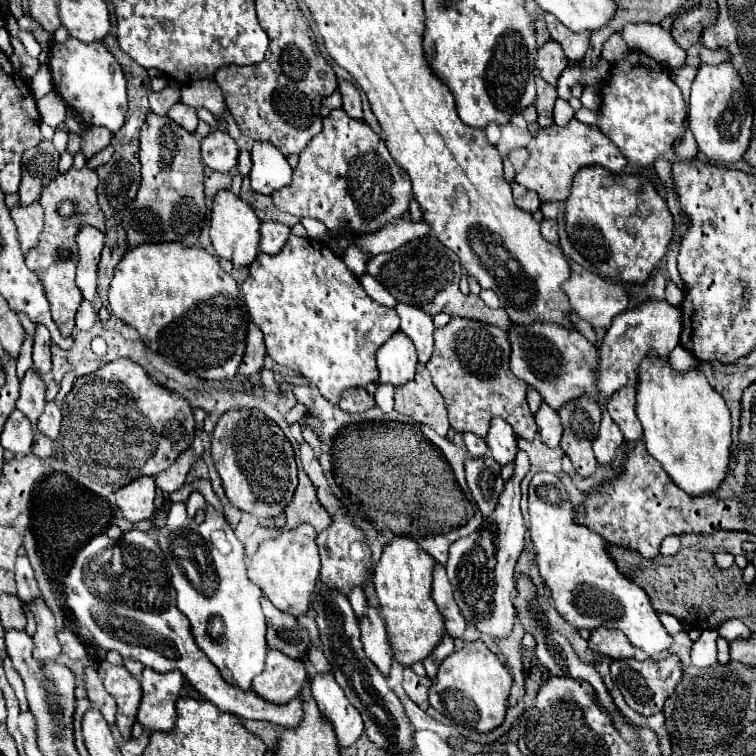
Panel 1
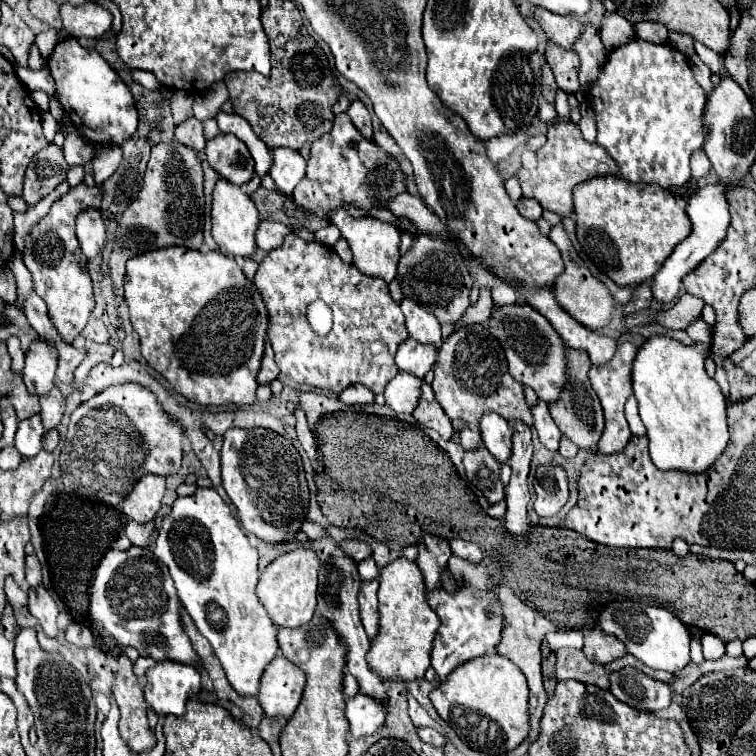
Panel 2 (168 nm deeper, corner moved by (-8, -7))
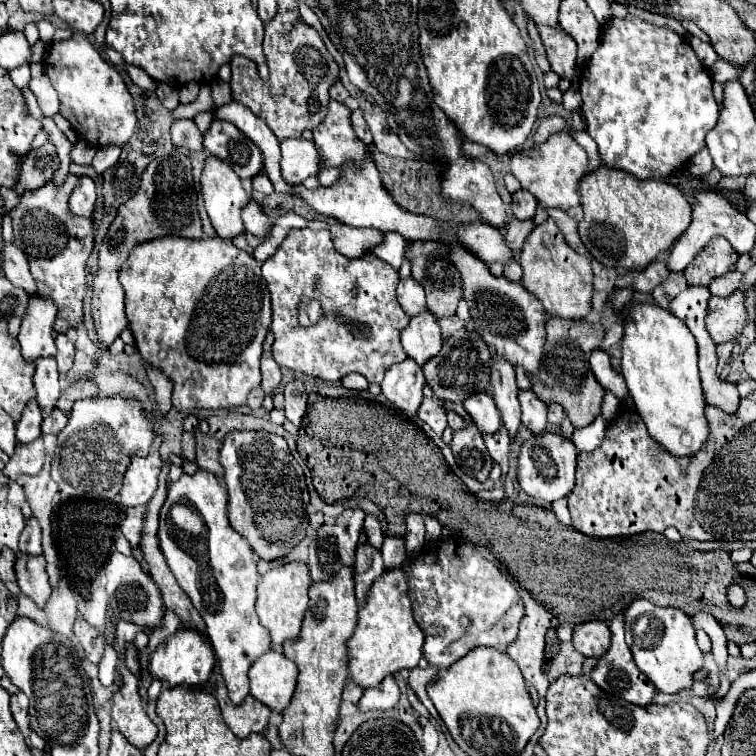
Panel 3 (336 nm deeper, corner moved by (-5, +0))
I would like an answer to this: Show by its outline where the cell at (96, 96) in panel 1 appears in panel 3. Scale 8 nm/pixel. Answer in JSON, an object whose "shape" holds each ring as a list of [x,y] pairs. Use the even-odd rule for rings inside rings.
{"shape":[[[76,31],[66,41],[52,41],[44,61],[46,75],[60,97],[60,113],[70,121],[72,129],[96,147],[124,145],[136,129],[136,109],[122,75],[112,67],[86,39]]]}

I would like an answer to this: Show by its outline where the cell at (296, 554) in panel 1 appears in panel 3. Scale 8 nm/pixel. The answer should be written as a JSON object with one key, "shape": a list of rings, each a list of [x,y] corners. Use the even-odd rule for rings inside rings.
{"shape":[[[292,561],[280,565],[266,573],[258,583],[258,597],[256,597],[256,613],[260,623],[270,631],[272,643],[282,645],[286,639],[294,639],[300,633],[300,625],[308,607],[308,587],[312,585],[308,575],[308,565]]]}

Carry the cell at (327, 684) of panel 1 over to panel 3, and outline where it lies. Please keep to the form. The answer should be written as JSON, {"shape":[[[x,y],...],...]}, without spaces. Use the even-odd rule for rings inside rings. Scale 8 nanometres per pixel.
{"shape":[[[388,675],[378,687],[364,689],[362,699],[358,701],[358,711],[368,713],[368,711],[388,711],[398,703],[400,691],[392,675]]]}

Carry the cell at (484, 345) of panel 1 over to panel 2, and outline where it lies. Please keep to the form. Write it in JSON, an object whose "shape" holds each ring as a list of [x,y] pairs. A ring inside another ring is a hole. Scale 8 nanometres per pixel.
{"shape":[[[483,324],[455,330],[439,348],[433,370],[435,398],[451,420],[461,418],[465,424],[475,426],[479,424],[479,416],[483,416],[483,412],[497,412],[507,420],[521,418],[531,426],[531,410],[525,404],[523,386],[511,378],[499,342],[487,332]]]}

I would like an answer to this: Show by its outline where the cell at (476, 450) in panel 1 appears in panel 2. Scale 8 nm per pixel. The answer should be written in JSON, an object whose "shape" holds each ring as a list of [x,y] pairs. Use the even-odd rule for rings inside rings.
{"shape":[[[465,426],[461,432],[459,432],[459,444],[465,448],[465,450],[475,450],[479,448],[483,442],[481,442],[481,436],[479,436],[479,430],[475,426]]]}

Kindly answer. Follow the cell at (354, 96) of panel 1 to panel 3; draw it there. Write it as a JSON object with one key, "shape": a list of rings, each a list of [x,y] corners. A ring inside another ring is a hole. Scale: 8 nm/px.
{"shape":[[[362,109],[352,111],[352,127],[354,127],[356,135],[370,147],[370,145],[372,145],[372,135],[370,135],[370,129],[368,129],[368,125],[366,125],[366,121],[364,121]]]}

